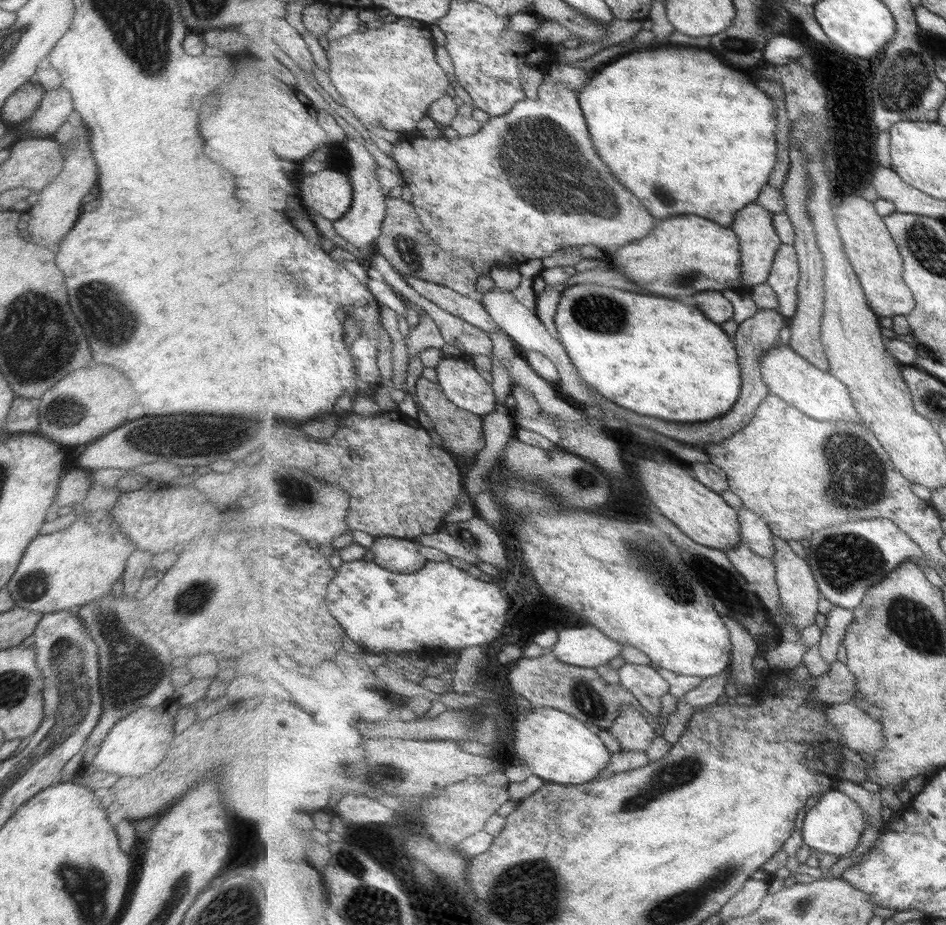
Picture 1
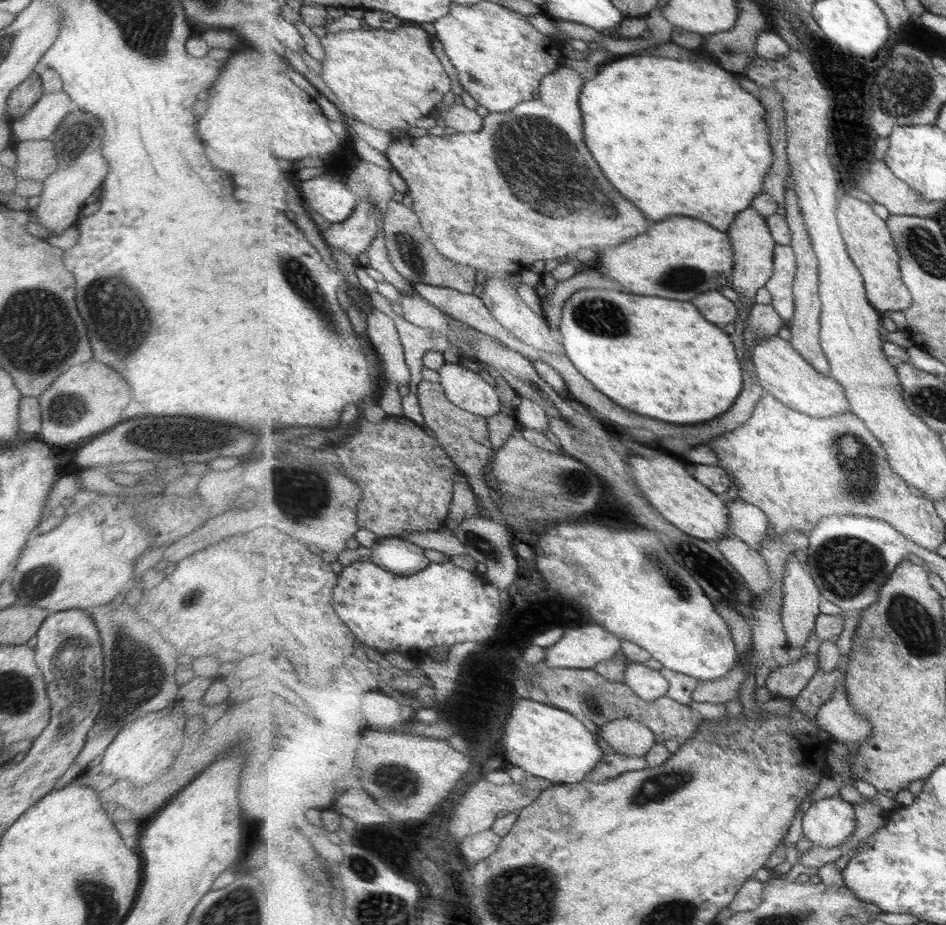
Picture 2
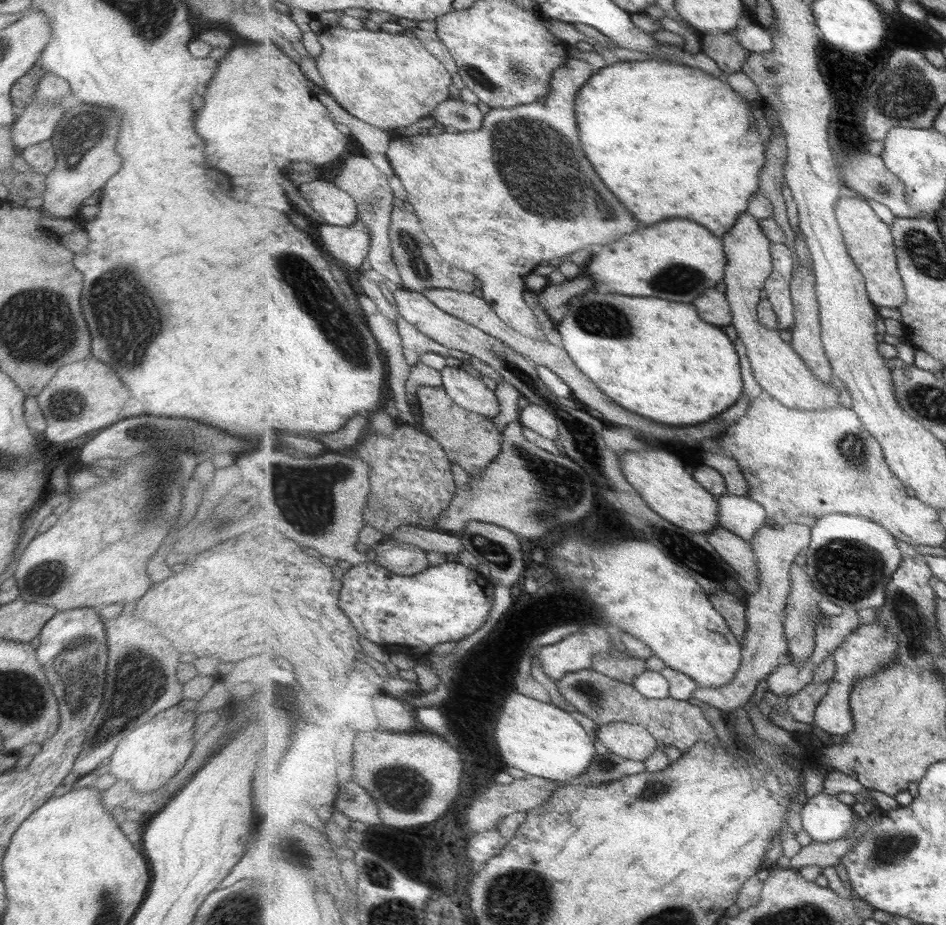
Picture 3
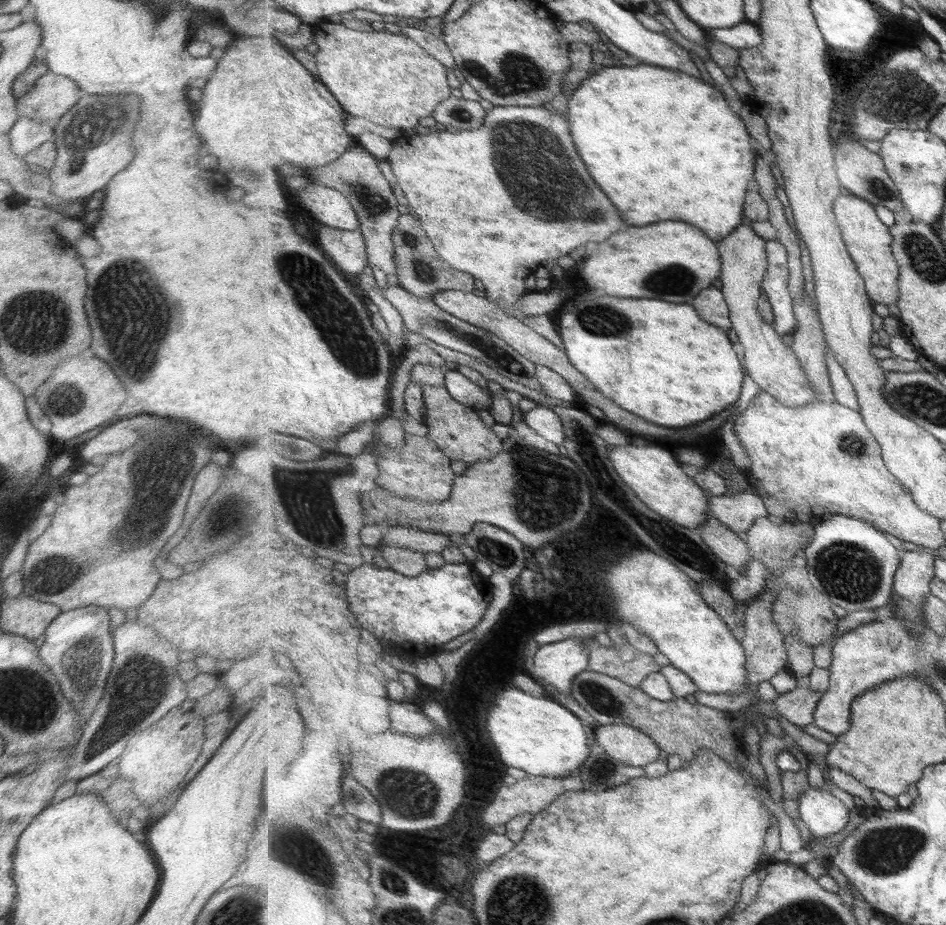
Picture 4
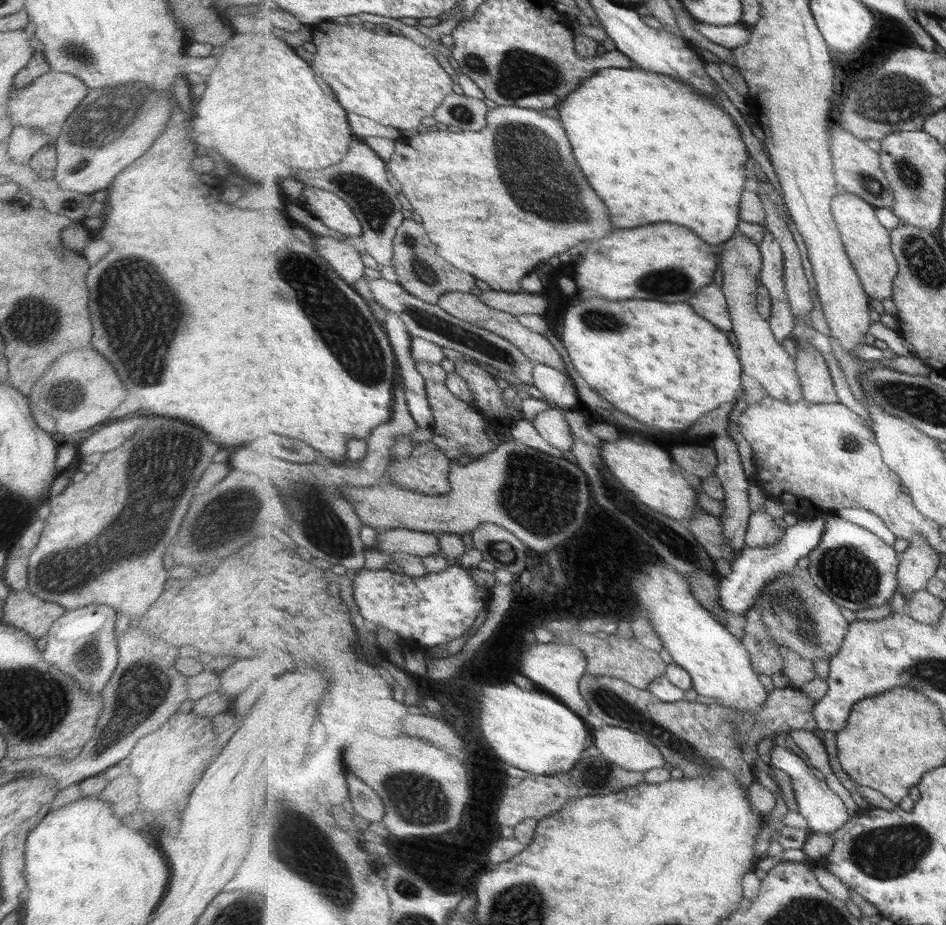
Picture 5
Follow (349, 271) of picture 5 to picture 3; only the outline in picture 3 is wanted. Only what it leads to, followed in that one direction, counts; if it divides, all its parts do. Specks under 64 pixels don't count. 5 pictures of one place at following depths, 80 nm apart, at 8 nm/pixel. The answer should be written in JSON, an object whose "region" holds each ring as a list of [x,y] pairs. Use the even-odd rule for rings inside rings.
{"region":[[[363,219],[351,226],[331,228],[325,224],[320,226],[320,239],[327,253],[331,254],[343,269],[361,272],[359,266],[369,254],[372,238],[369,226]]]}

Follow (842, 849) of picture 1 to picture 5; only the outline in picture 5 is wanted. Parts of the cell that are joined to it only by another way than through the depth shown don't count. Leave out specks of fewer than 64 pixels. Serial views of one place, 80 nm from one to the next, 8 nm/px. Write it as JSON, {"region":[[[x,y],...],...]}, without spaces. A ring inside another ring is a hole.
{"region":[[[774,745],[771,750],[771,766],[785,772],[791,777],[792,787],[795,791],[795,799],[798,803],[798,812],[806,819],[810,832],[833,835],[843,828],[851,819],[851,814],[843,800],[839,798],[824,780],[817,780],[813,774],[812,766],[807,766],[805,760],[800,758],[789,748]]]}

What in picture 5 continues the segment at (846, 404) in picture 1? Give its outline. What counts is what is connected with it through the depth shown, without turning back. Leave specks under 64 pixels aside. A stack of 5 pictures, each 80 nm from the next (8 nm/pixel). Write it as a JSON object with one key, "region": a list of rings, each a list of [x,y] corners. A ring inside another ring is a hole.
{"region":[[[736,234],[732,240],[721,243],[720,268],[722,269],[722,288],[737,336],[744,372],[755,378],[777,400],[787,404],[795,404],[804,400],[802,378],[798,373],[798,366],[794,356],[786,346],[774,335],[771,323],[763,317],[757,308],[757,295],[761,285],[764,265],[762,246],[747,236]]]}

